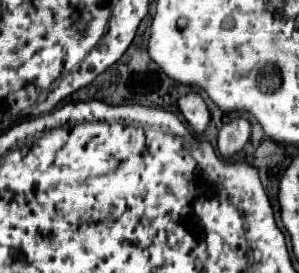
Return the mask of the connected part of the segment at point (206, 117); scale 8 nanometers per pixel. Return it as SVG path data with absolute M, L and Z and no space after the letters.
M188 94L178 100L178 106L180 106L184 120L192 126L192 130L196 134L204 134L204 130L210 124L210 112L208 112L204 100L198 94Z

